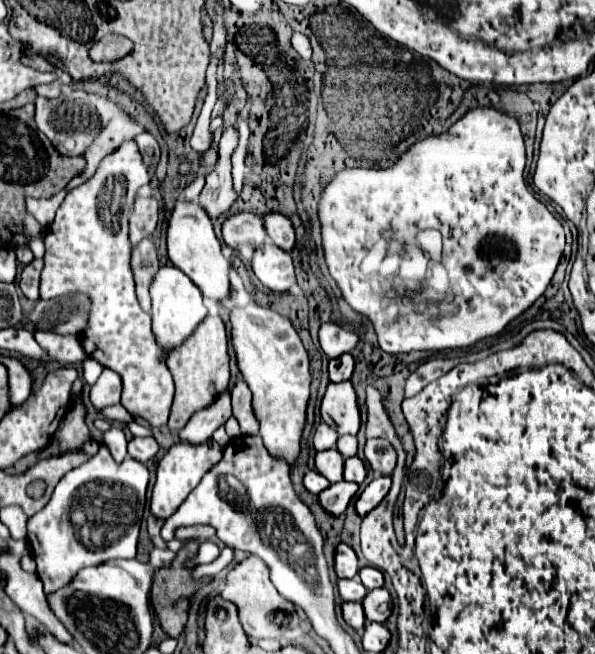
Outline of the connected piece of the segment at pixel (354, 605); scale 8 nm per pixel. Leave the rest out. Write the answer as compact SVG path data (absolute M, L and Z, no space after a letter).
M343 601L341 603L341 611L343 611L343 619L347 625L351 625L357 633L363 631L365 625L365 615L363 615L363 607L357 601Z

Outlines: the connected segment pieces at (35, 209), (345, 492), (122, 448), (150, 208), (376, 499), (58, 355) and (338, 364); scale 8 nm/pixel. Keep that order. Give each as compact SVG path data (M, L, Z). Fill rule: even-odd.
M59 191L53 199L31 199L31 197L27 197L25 199L25 209L43 225L43 227L47 227L47 225L51 225L51 221L55 219L55 211L59 209L59 205L63 203L63 199L65 199L65 191Z
M341 481L341 483L335 483L331 487L327 487L325 491L319 493L319 505L329 513L329 515L343 515L349 501L353 499L353 495L357 493L357 485L355 483L347 483L347 481Z
M111 425L111 429L103 435L101 445L109 447L109 451L111 451L111 455L115 457L117 463L121 463L127 457L127 439L125 439L123 431L115 425Z
M137 197L129 219L129 241L133 247L151 237L159 221L159 205L153 197Z
M377 477L377 479L373 479L365 487L365 491L359 495L357 503L355 503L357 513L361 517L365 517L371 509L375 509L381 503L381 499L389 493L389 487L391 487L391 477Z
M37 331L35 339L39 339L41 347L47 347L47 351L51 351L51 357L58 362L79 363L87 356L79 343L78 335L55 335L47 331Z
M347 353L347 355L341 355L339 359L333 359L329 361L329 381L331 383L339 383L339 381L349 381L351 379L351 373L353 373L353 357Z

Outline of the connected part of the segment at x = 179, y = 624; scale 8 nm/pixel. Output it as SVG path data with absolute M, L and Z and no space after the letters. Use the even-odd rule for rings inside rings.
M189 541L187 545L183 545L177 553L175 559L171 561L169 567L159 567L153 573L153 587L151 587L151 605L153 611L157 615L159 627L169 635L169 637L179 637L181 631L185 629L185 621L187 621L187 609L189 609L189 595L197 589L197 585L201 581L193 581L189 577L189 571L183 569L183 561L187 557L193 557L197 553L197 545L199 541Z

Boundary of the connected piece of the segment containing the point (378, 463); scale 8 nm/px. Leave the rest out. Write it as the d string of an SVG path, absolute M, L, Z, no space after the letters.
M369 439L365 445L365 459L375 475L391 475L397 455L385 439Z

